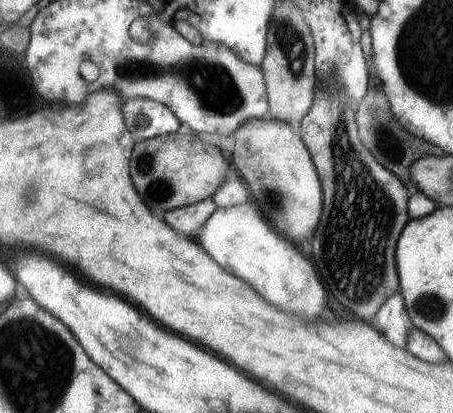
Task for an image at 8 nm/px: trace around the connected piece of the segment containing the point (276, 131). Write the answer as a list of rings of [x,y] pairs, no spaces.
[[[253,119],[248,121],[235,132],[235,151],[232,157],[236,166],[236,176],[246,184],[262,216],[270,221],[270,226],[282,238],[293,244],[299,244],[301,240],[309,240],[315,236],[315,230],[323,214],[321,176],[305,142],[295,132],[295,127],[277,120]]]

